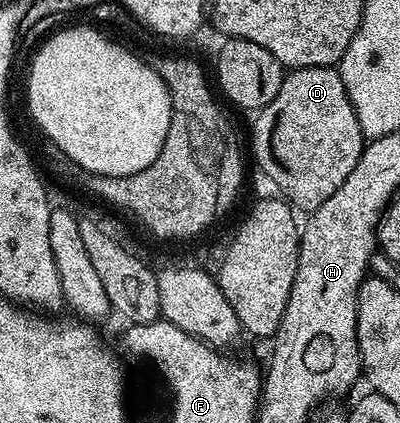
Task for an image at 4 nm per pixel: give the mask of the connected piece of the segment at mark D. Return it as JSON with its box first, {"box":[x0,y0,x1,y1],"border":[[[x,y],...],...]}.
{"box":[251,66,365,214],"border":[[[335,66],[326,68],[297,68],[288,71],[281,82],[281,90],[277,90],[277,98],[264,108],[254,113],[255,125],[251,128],[251,152],[259,163],[259,168],[280,188],[288,204],[296,209],[304,208],[310,214],[349,178],[353,166],[357,166],[357,158],[361,158],[365,147],[365,137],[361,130],[361,122],[357,122],[357,114],[353,104],[349,102],[349,94],[339,77],[339,69]]]}

